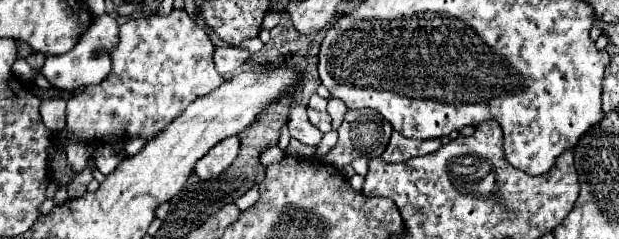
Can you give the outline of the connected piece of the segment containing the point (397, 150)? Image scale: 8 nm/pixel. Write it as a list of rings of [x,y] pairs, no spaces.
[[[393,131],[391,141],[385,149],[385,153],[381,155],[381,159],[385,163],[401,163],[419,155],[427,155],[437,151],[437,147],[441,145],[439,139],[431,139],[431,141],[419,141],[419,139],[407,139],[403,135],[399,135],[397,131]]]

